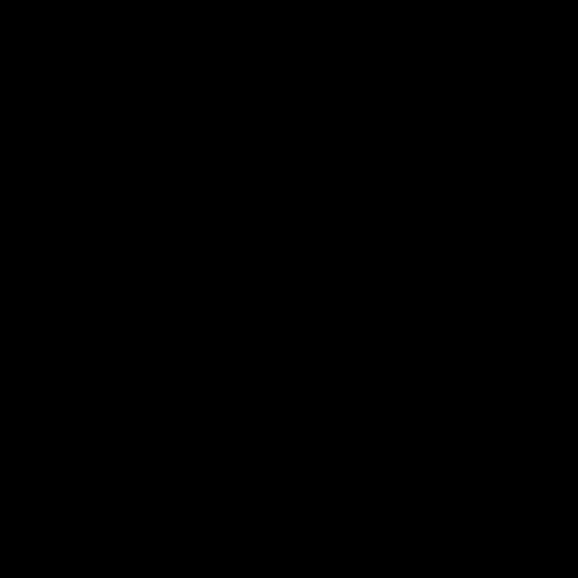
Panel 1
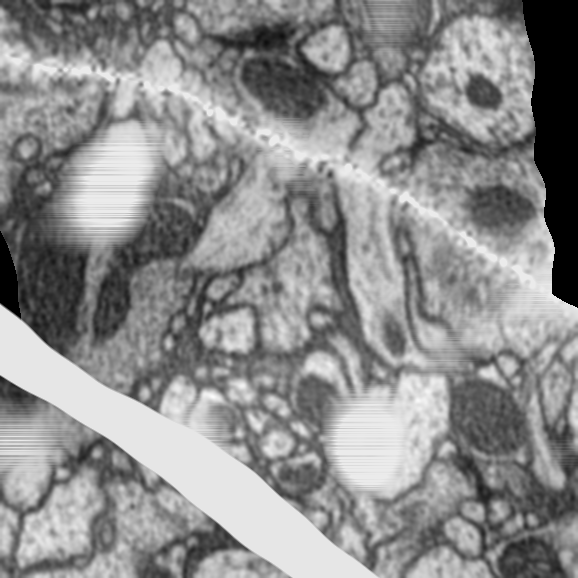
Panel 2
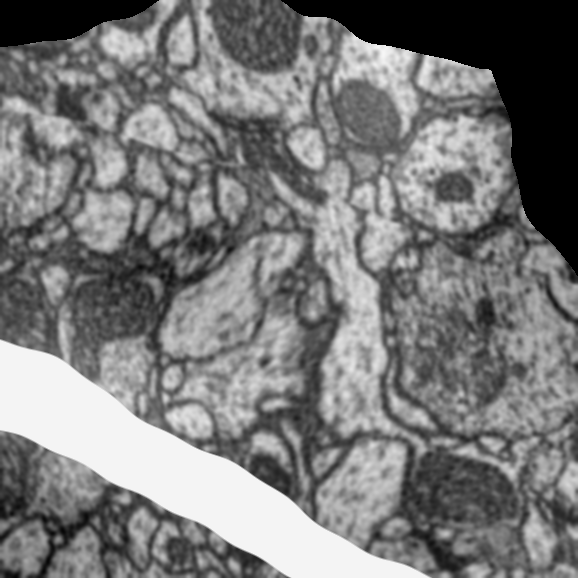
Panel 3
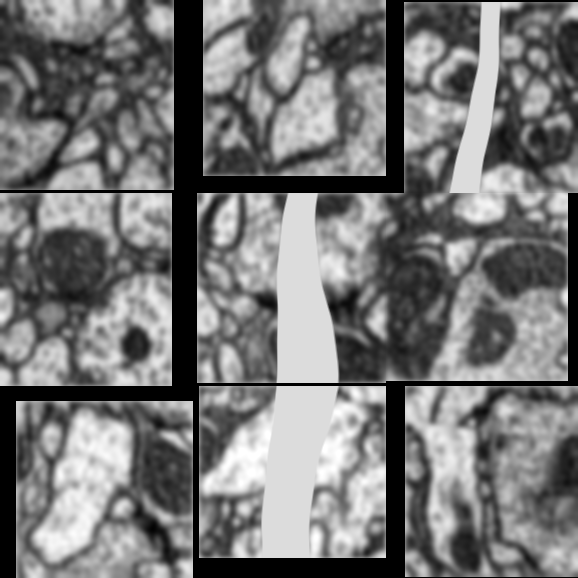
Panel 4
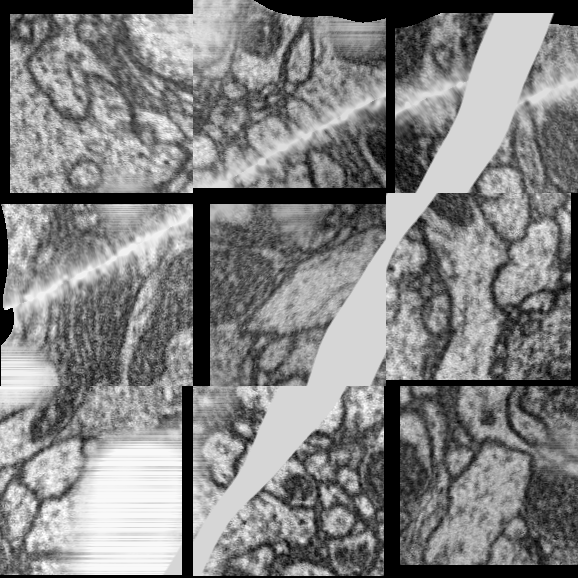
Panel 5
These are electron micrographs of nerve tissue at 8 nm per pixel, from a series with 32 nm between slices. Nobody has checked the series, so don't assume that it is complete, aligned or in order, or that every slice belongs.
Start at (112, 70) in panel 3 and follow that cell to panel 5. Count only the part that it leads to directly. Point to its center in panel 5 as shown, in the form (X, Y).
(235, 92)

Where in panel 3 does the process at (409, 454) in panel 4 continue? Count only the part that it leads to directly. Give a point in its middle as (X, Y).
(315, 300)

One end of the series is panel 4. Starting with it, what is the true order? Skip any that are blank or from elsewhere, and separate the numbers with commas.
4, 2, 5, 3

